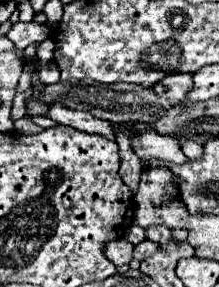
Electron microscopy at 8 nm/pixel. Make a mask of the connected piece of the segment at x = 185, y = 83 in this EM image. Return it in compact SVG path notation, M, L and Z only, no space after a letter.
M171 74L167 78L163 78L163 82L157 82L153 86L153 90L159 94L159 96L165 96L169 100L173 100L175 104L179 104L187 92L193 88L193 82L191 82L191 74Z

